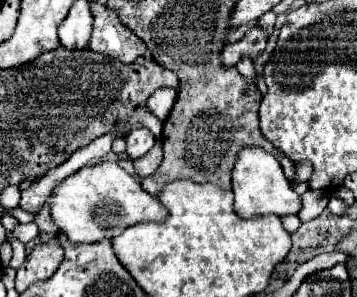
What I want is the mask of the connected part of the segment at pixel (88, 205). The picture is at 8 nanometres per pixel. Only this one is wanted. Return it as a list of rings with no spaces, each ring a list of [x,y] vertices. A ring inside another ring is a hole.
[[[103,161],[93,167],[83,167],[77,173],[63,179],[51,195],[51,217],[57,227],[75,243],[97,243],[101,239],[113,239],[123,229],[141,223],[161,223],[167,217],[167,209],[159,199],[143,191],[141,183],[131,177],[117,163]]]

